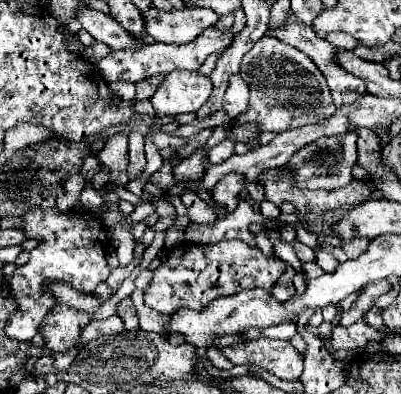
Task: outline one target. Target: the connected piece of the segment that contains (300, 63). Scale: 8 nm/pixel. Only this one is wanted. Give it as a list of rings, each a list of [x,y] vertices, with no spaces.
[[[264,36],[248,54],[244,54],[240,76],[250,86],[250,102],[248,110],[240,114],[234,122],[258,124],[256,138],[248,142],[250,150],[256,150],[260,146],[262,132],[280,134],[284,130],[308,124],[324,124],[332,114],[336,114],[324,74],[320,74],[316,64],[306,54],[280,42],[278,38]]]

